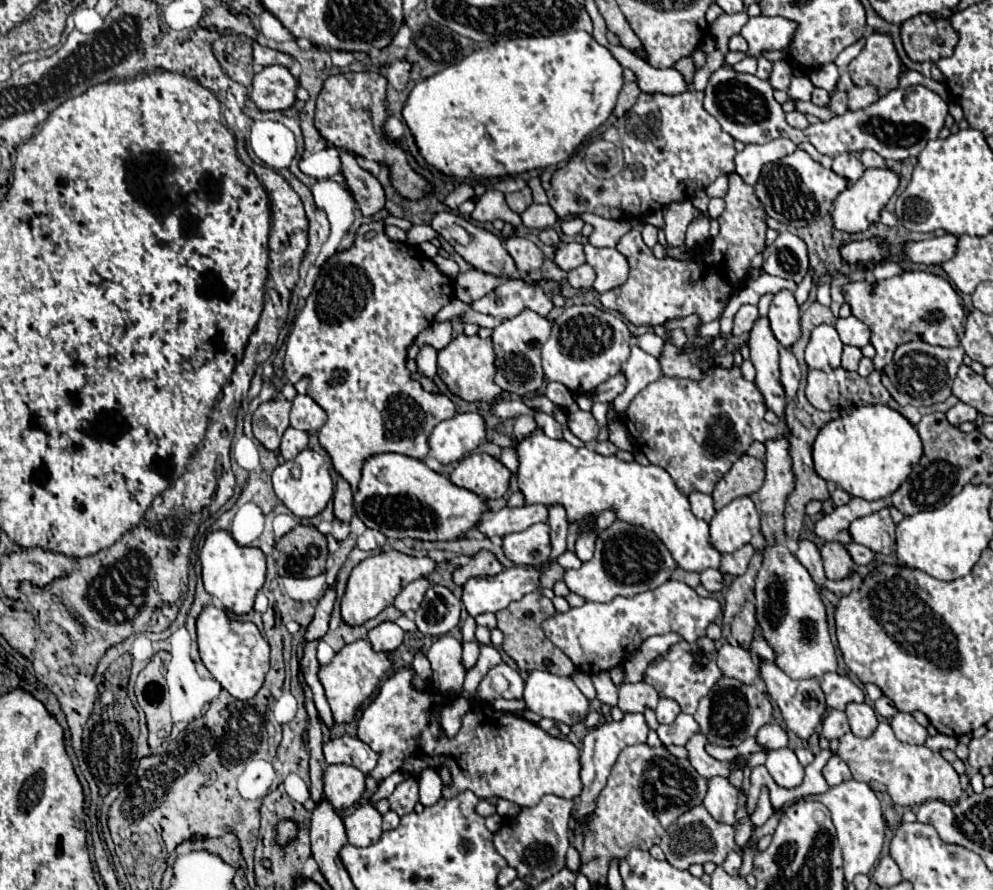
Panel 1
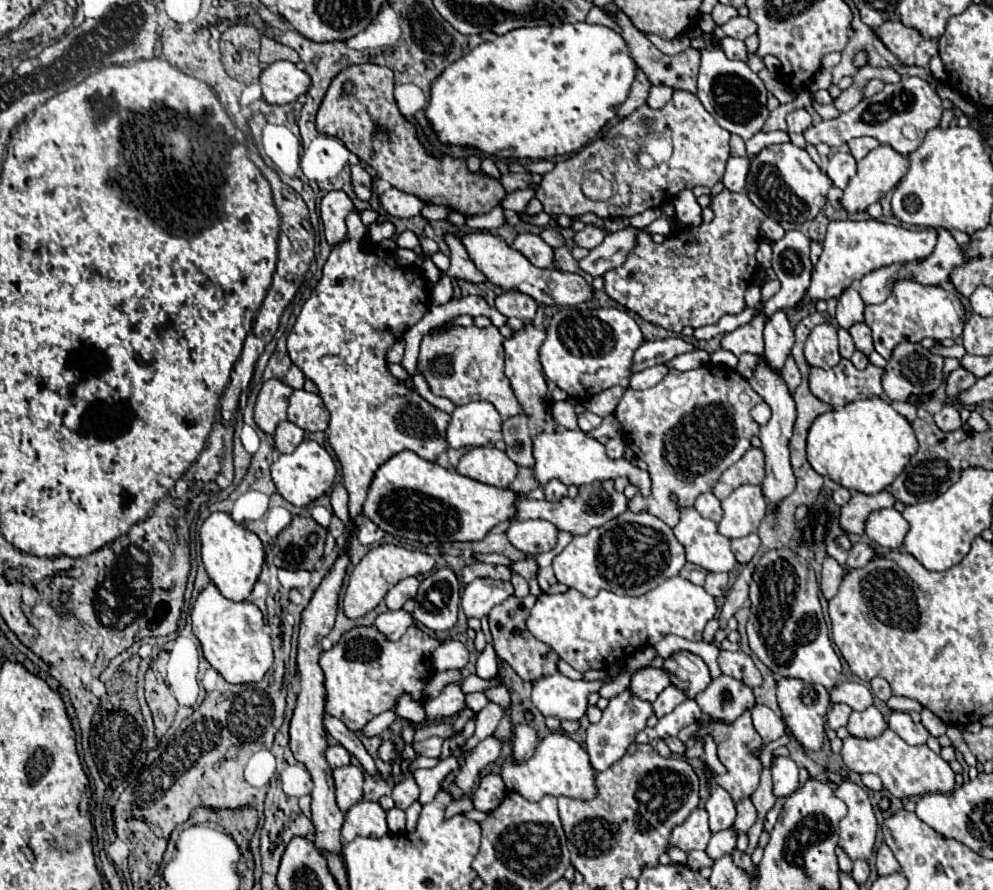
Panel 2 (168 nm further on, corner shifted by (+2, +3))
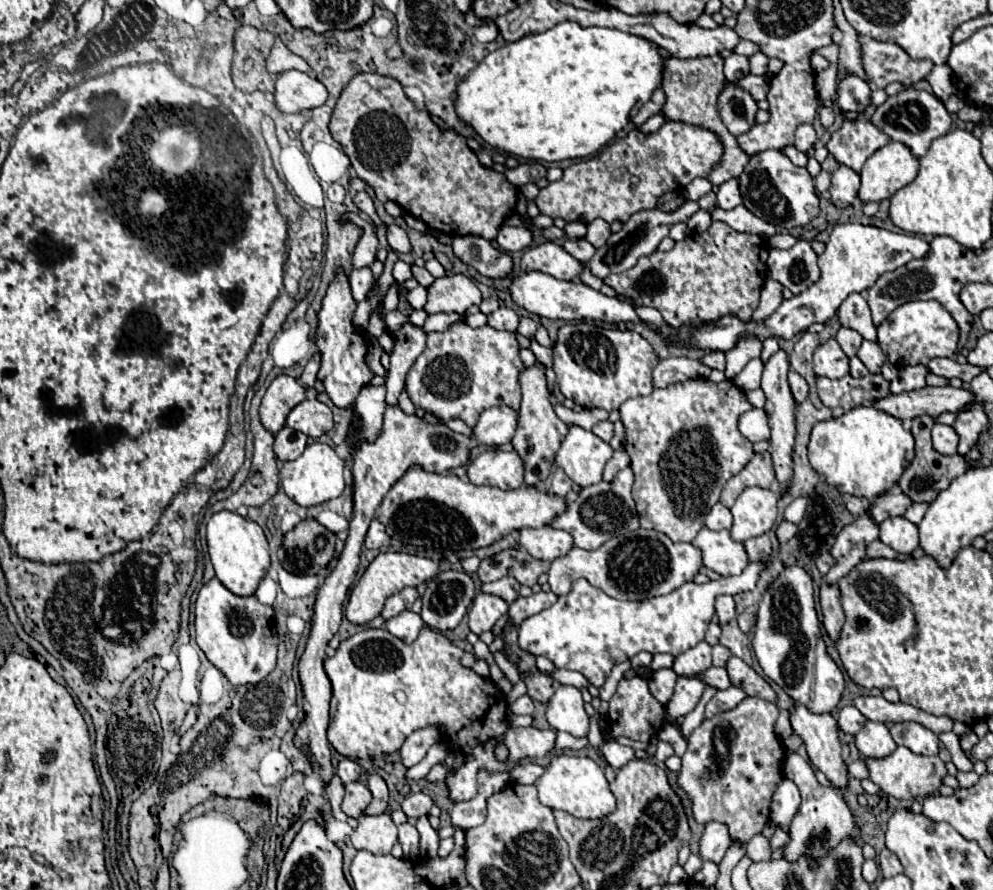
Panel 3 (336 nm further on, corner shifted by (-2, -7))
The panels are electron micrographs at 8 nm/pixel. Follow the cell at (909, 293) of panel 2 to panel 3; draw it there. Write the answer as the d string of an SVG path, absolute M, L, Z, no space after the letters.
M935 300L927 302L907 302L899 306L887 320L877 326L877 336L879 336L879 346L887 356L887 362L893 366L917 366L917 364L927 364L927 360L937 358L937 356L955 356L957 348L957 324L951 318L951 314Z

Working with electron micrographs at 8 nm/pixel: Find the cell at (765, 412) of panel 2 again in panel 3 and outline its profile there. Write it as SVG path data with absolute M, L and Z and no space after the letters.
M751 408L749 412L739 416L739 432L749 440L749 442L761 442L769 440L769 424L767 424L767 414L761 408Z

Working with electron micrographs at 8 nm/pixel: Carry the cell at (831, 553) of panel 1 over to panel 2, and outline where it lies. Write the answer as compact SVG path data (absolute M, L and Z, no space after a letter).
M827 556L823 562L823 572L821 572L821 592L827 600L831 600L837 594L837 588L845 576L845 570L835 558Z

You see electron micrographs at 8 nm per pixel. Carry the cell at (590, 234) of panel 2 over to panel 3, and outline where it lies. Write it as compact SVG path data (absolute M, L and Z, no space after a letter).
M597 218L597 220L593 220L593 222L587 224L587 236L585 236L585 238L587 238L595 248L601 248L601 246L607 242L609 236L611 236L609 224L607 224L603 218Z

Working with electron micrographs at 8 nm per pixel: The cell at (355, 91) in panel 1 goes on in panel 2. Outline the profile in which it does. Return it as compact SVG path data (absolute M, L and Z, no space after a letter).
M355 64L341 70L333 78L319 106L315 126L319 134L339 138L393 188L425 202L443 204L465 216L475 216L493 210L505 198L505 190L497 180L483 172L471 174L465 160L443 156L439 162L423 150L413 124L409 124L397 110L393 98L393 72L385 66Z

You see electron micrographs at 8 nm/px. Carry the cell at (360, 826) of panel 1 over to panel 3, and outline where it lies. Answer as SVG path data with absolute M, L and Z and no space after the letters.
M389 814L383 816L359 816L359 826L351 834L351 842L357 850L371 854L389 854L397 842L397 826Z

